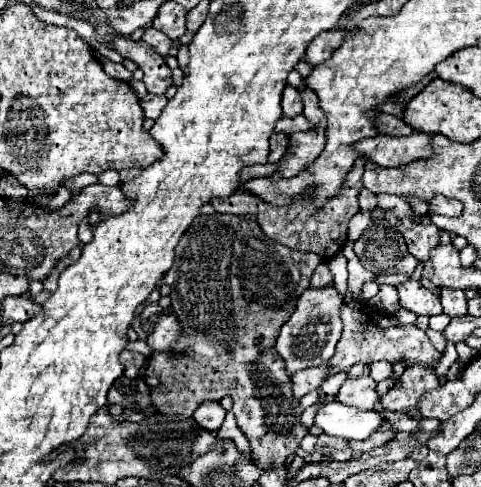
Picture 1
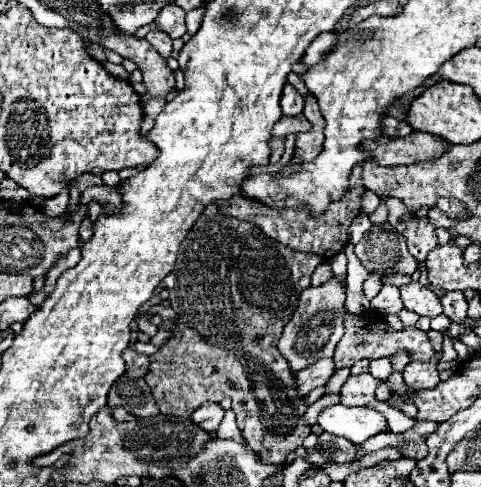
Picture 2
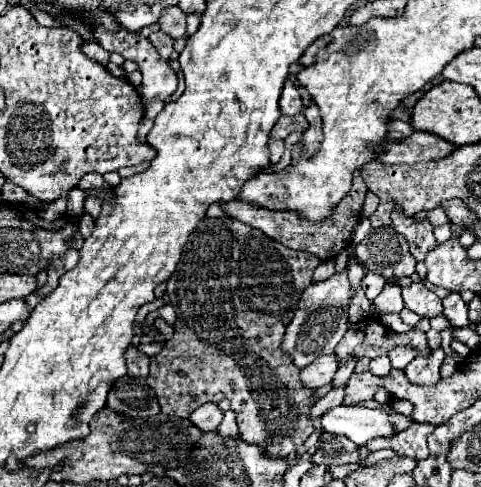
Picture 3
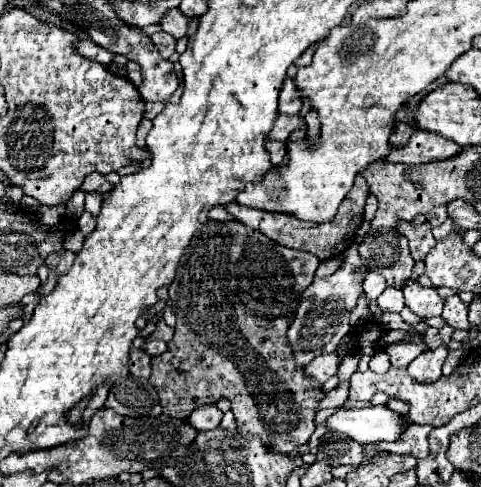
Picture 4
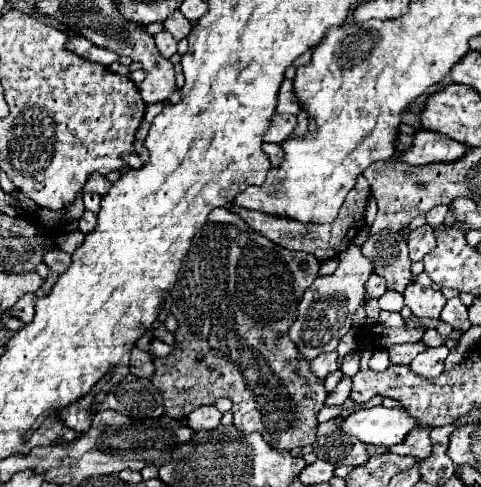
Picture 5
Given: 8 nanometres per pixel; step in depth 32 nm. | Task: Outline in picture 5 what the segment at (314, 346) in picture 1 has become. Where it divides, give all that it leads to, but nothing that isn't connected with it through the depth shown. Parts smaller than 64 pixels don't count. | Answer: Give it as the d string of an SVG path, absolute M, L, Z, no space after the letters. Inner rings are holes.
M350 244L340 256L340 264L334 274L318 276L312 286L304 292L304 298L298 306L298 318L290 326L290 338L296 340L300 354L306 360L314 360L322 352L332 352L338 346L342 334L346 334L352 326L352 316L356 310L368 300L366 280L374 274L374 264L368 260L358 246Z

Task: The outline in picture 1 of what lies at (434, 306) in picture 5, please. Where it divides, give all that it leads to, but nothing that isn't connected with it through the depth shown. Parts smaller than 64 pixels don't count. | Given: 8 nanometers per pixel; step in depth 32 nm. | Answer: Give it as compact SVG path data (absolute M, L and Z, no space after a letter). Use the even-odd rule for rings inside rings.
M408 280L398 288L400 304L402 308L418 314L418 316L436 316L442 314L442 306L436 294L432 294L428 288L424 288L418 280Z

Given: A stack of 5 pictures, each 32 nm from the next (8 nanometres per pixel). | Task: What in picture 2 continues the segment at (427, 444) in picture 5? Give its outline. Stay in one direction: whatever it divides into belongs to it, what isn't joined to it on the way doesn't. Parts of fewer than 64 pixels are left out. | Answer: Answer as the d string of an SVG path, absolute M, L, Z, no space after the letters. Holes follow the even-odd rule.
M416 422L408 432L378 434L378 436L372 436L370 440L366 440L364 444L360 444L356 448L372 452L372 450L380 450L380 448L386 448L386 446L398 446L406 458L422 460L422 458L428 456L426 434L434 432L436 428L438 428L438 424L434 424L434 422Z

